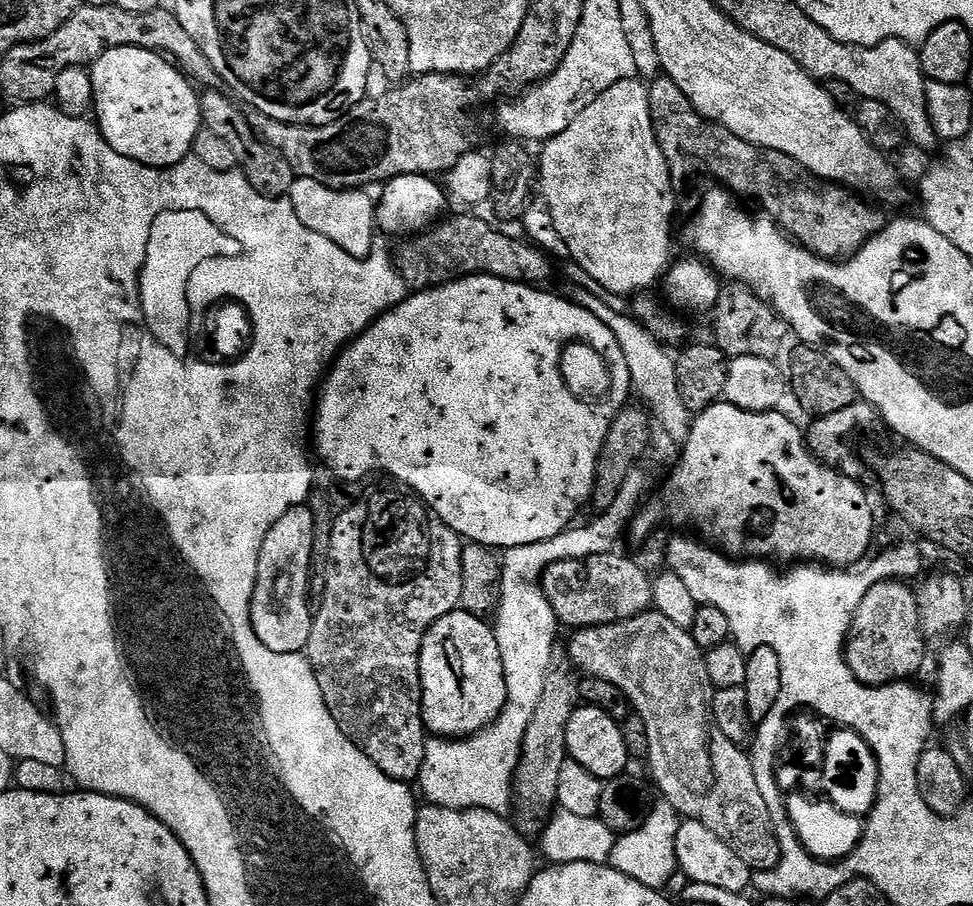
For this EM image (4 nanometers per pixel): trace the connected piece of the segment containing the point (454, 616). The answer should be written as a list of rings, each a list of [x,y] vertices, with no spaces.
[[[463,610],[443,616],[422,642],[420,685],[424,691],[424,726],[433,737],[463,738],[489,728],[508,697],[493,625]]]

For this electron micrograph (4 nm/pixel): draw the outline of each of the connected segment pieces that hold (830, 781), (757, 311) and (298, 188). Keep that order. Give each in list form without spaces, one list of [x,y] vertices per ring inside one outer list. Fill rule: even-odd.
[[[832,726],[832,738],[826,744],[826,762],[818,766],[822,778],[816,780],[815,791],[825,794],[835,793],[839,782],[846,791],[839,793],[838,807],[849,816],[872,816],[876,812],[876,798],[882,795],[878,782],[882,782],[882,765],[878,759],[879,752],[873,747],[872,740],[856,726]]]
[[[728,286],[721,291],[714,309],[716,316],[716,337],[714,343],[730,358],[753,356],[767,360],[779,357],[784,339],[790,336],[790,329],[770,304],[753,296],[744,286]]]
[[[301,176],[292,183],[286,198],[294,206],[294,214],[298,214],[298,222],[302,222],[306,230],[330,238],[330,242],[346,250],[346,254],[363,258],[373,252],[375,244],[372,243],[378,237],[376,200],[368,194],[358,188],[331,188],[322,182],[314,182],[314,178]]]

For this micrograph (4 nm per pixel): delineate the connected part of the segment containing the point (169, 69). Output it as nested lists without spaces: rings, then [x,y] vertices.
[[[108,48],[91,65],[90,71],[94,86],[94,120],[115,152],[151,168],[169,168],[189,159],[194,138],[202,130],[200,96],[189,77],[175,63],[150,50]]]

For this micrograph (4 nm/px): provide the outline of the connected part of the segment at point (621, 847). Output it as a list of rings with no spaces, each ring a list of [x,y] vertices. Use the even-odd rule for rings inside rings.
[[[667,802],[651,805],[644,825],[633,832],[625,832],[619,837],[612,851],[610,867],[634,878],[634,882],[642,882],[642,886],[650,886],[657,890],[667,889],[672,875],[677,875],[676,843],[678,830],[682,823],[680,813],[674,810]]]

